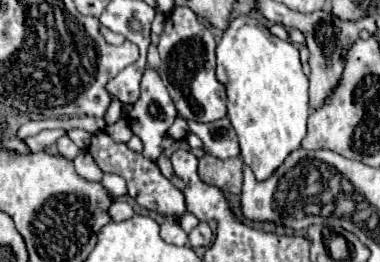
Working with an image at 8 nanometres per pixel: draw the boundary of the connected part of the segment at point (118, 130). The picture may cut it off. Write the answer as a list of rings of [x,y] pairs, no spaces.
[[[118,119],[114,125],[106,127],[106,133],[116,141],[116,143],[128,143],[128,139],[132,137],[132,129],[128,125],[128,121]]]

